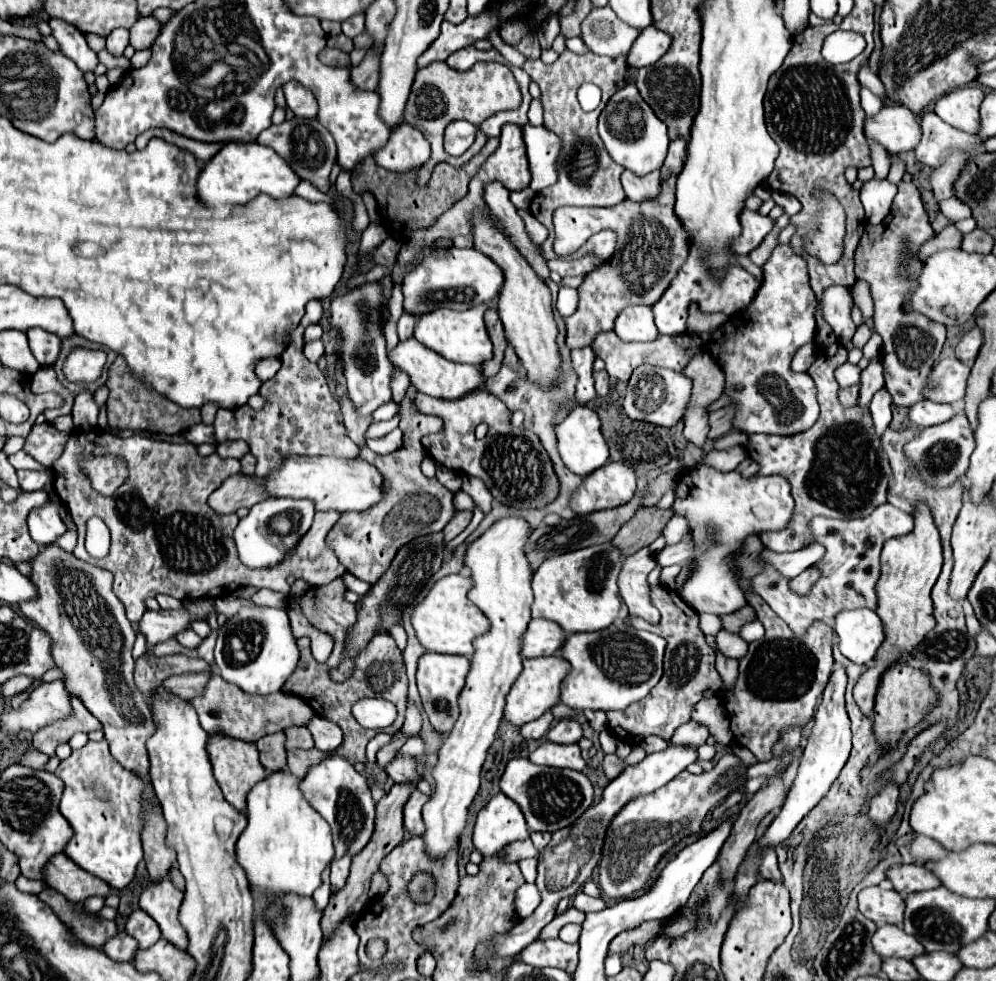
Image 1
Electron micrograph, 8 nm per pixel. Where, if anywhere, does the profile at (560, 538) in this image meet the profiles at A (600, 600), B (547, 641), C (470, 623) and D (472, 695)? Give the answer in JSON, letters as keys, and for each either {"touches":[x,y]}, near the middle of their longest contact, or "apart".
{"A":{"touches":[571,551]},"B":"apart","C":"apart","D":{"touches":[525,552]}}

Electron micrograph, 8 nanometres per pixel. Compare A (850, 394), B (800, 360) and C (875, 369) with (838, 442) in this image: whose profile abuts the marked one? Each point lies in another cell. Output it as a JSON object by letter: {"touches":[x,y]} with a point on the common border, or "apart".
{"A":{"touches":[841,403]},"B":{"touches":[814,360]},"C":{"touches":[862,407]}}

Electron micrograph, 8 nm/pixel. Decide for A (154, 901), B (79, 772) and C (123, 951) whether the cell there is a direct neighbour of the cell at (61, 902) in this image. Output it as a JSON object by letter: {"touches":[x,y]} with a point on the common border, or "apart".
{"A":"apart","B":"apart","C":{"touches":[109,938]}}

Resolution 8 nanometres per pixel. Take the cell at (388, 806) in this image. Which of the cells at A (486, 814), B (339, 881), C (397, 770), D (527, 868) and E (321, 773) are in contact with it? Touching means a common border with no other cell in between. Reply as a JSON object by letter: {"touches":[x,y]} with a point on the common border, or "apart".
{"A":"apart","B":{"touches":[348,876]},"C":{"touches":[405,783]},"D":"apart","E":{"touches":[372,832]}}

